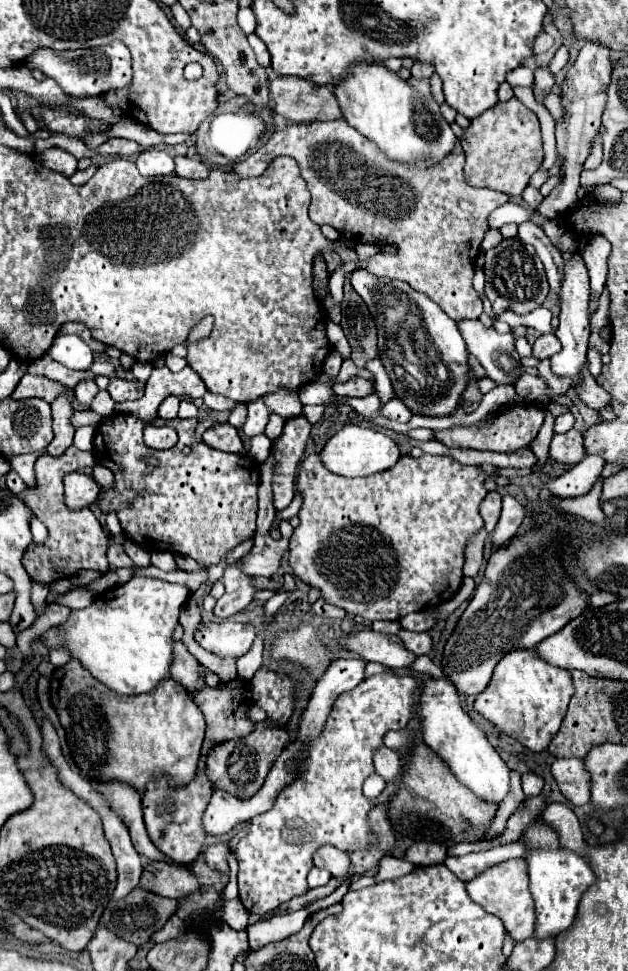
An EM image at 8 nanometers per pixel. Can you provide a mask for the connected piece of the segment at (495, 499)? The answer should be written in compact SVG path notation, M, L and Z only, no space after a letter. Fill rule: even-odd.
M491 491L491 493L487 493L487 497L481 503L481 517L483 517L485 529L489 533L495 529L499 513L501 513L501 495L497 491Z

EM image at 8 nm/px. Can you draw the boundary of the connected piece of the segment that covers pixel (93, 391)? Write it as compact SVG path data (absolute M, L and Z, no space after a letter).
M81 381L77 387L75 387L75 397L81 405L85 405L87 409L91 409L91 403L95 399L95 395L99 393L99 387L95 385L95 381Z

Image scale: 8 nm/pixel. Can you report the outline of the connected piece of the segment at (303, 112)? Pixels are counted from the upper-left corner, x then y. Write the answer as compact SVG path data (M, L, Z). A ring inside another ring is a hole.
M275 77L269 81L271 109L277 115L283 115L291 123L311 123L311 121L331 121L339 119L341 111L333 91L327 85L315 85L299 77Z

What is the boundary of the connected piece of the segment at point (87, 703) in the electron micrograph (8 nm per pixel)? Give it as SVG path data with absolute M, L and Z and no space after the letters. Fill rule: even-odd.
M71 657L51 675L51 703L65 729L71 759L91 783L119 781L143 795L153 779L181 787L195 777L205 719L177 681L167 679L151 693L121 697Z

